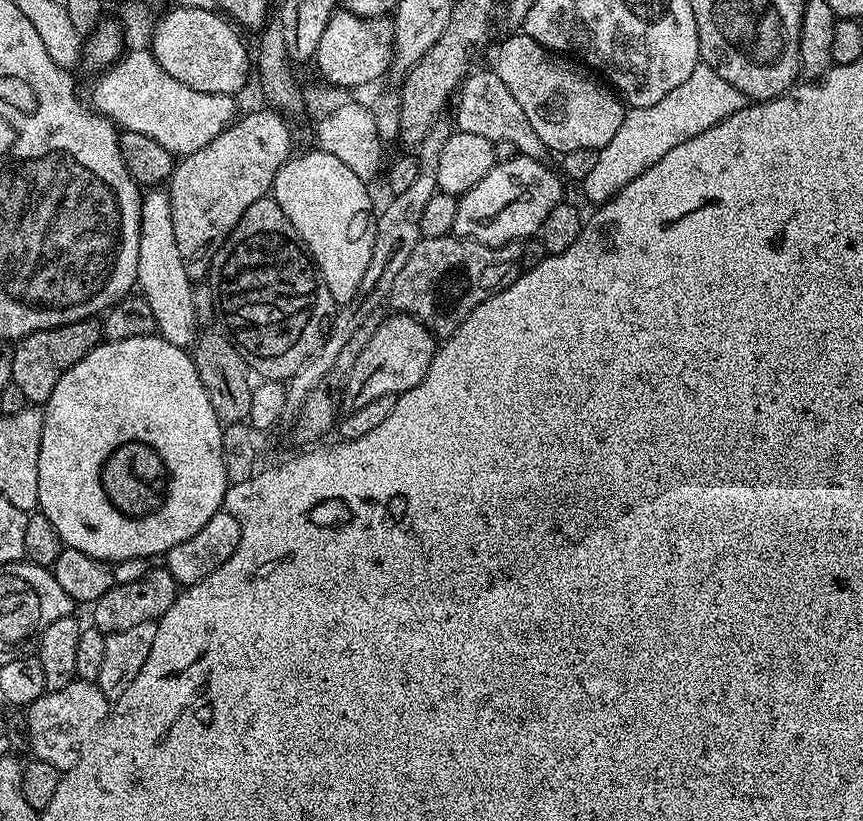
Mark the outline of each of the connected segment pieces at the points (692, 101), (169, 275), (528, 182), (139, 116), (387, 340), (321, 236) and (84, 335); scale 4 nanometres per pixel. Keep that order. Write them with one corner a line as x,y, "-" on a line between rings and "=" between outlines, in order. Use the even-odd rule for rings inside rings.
703,62
697,64
694,74
682,82
682,86
674,86
662,102
654,102
654,106
645,108
629,107
622,118
622,126
618,126
618,134
606,142
606,146
598,149
594,167
582,182
584,196
599,206
617,196
634,178
646,174
654,162
662,159
662,154
670,154
674,146
682,146
682,142
690,142
694,134
702,134
702,130
710,130
718,122
730,118
738,110
746,107
746,97
739,92
726,78
714,74
710,66
=
156,186
143,193
140,202
140,237
138,238
138,274
136,282
145,302
150,306
154,314
156,332
166,342
185,350
191,349
196,343
198,325
196,323
196,311
194,310
194,282
186,274
184,256
178,254
178,242
174,242
174,224
172,222
172,207
167,191
163,187
=
519,154
510,162
496,163
482,178
482,182
466,190
457,199
451,235
479,244
489,244
492,248
512,240
523,242
529,237
535,237
550,210
562,203
561,177
555,171
552,173
546,165
=
147,47
125,51
115,64
101,72
104,73
92,84
91,107
112,121
117,129
154,138
158,146
166,146
176,158
202,150
202,146
233,123
237,115
237,101
233,97
190,90
190,86
178,82
178,78
170,78
170,74
158,66
=
391,315
376,324
374,334
370,334
366,346
362,346
354,366
347,369
348,381
344,384
344,400
342,396
342,404
343,407
345,404
345,409
361,408
366,406
366,402
374,402
383,396
397,397
401,392
408,392
414,386
418,386
418,382
422,382
422,378
426,378
426,370
430,370
430,362
436,356
438,347
437,337
433,336
430,329
415,320
413,316
=
319,150
293,155
278,170
272,183
270,193
273,200
282,206
282,214
290,218
290,226
304,243
312,263
315,264
320,279
326,290
330,290
333,305
349,304
358,294
358,285
362,282
362,274
366,274
366,265
370,263
370,254
374,250
374,211
372,212
372,196
368,193
369,185
358,178
341,159
=
96,318
38,330
25,336
12,349
12,383
21,388
22,394
26,394
29,405
43,406
47,404
50,394
54,394
58,378
62,378
70,366
82,362
82,358
86,358
86,354
90,354
90,350
97,348
103,340
104,326

